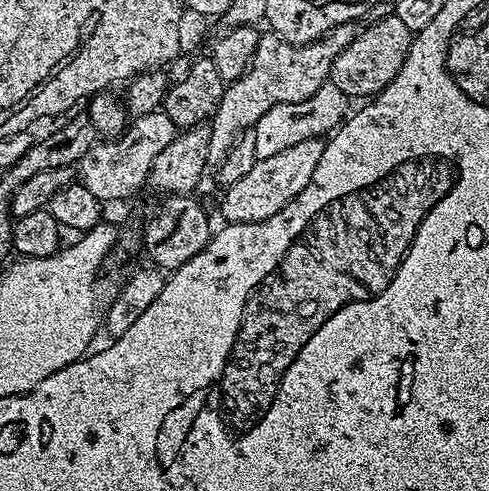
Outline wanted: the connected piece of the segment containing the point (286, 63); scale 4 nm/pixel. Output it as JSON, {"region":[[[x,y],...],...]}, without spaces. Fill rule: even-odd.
{"region":[[[344,22],[330,30],[328,35],[318,41],[296,46],[283,41],[272,32],[262,33],[259,48],[255,48],[255,56],[251,60],[249,70],[239,76],[239,80],[228,83],[223,92],[223,100],[219,100],[219,108],[213,113],[209,126],[209,156],[220,160],[231,149],[242,134],[252,131],[259,116],[275,104],[299,104],[299,100],[307,100],[307,96],[315,96],[319,88],[329,81],[331,64],[335,64],[335,56],[359,36],[362,27],[357,22]]]}

